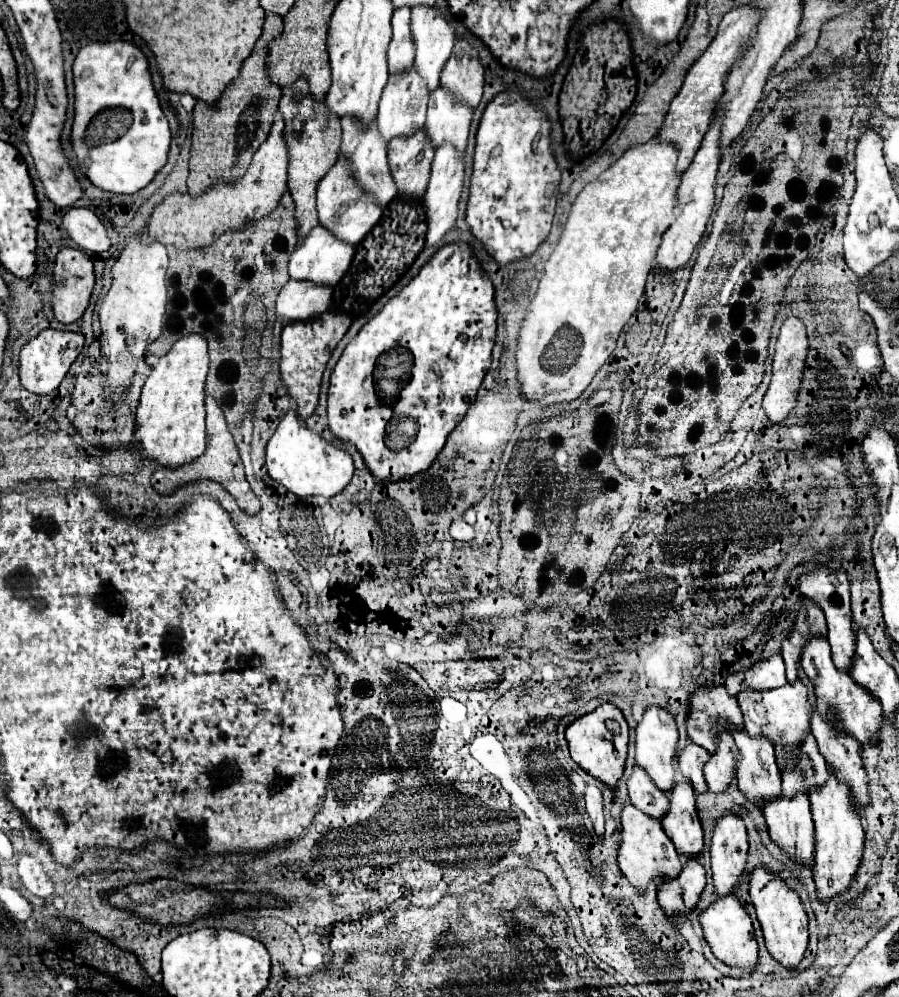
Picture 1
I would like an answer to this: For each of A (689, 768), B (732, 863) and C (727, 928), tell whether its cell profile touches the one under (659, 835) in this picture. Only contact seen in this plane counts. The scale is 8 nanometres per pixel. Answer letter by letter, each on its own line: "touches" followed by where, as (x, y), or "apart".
A: apart
B: apart
C: apart

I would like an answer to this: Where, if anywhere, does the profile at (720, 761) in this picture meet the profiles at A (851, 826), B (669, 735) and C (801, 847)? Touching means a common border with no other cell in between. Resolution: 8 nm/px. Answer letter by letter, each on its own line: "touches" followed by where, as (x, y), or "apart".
A: apart
B: apart
C: apart

